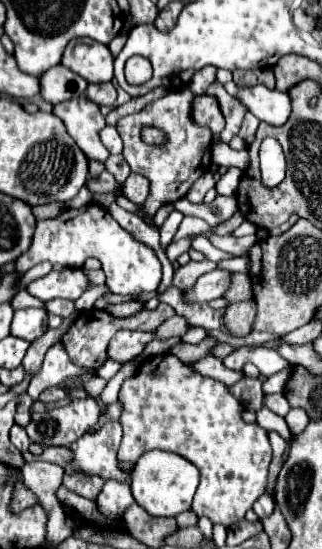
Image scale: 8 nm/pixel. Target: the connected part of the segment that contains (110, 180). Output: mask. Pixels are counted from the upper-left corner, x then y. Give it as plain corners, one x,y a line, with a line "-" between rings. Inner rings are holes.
104,170
98,180
90,178
88,186
90,186
92,192
112,192
112,190
118,188
118,182
114,182
114,176
108,170

